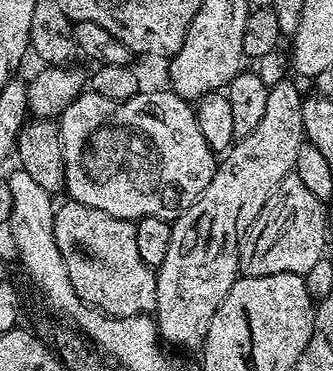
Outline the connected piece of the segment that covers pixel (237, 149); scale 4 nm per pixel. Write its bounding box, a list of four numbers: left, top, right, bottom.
[154,78,306,351]

